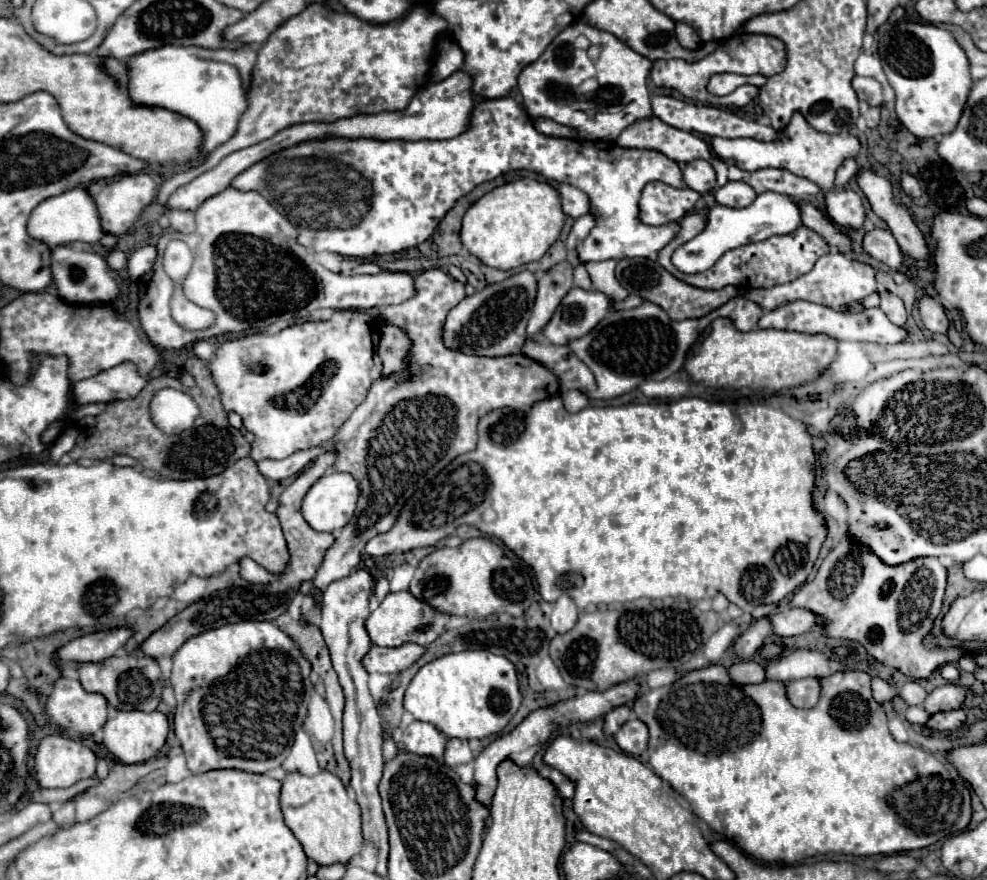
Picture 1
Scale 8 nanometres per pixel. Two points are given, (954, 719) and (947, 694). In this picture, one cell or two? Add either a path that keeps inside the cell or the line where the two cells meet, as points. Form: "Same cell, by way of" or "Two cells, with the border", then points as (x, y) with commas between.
Two cells, with the border (931, 716), (935, 715), (936, 713), (953, 711), (962, 708)

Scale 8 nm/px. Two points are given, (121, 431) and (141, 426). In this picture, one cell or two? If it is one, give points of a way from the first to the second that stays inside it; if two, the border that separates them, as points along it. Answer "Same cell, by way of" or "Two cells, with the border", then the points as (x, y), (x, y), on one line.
Same cell, by way of (131, 430)

